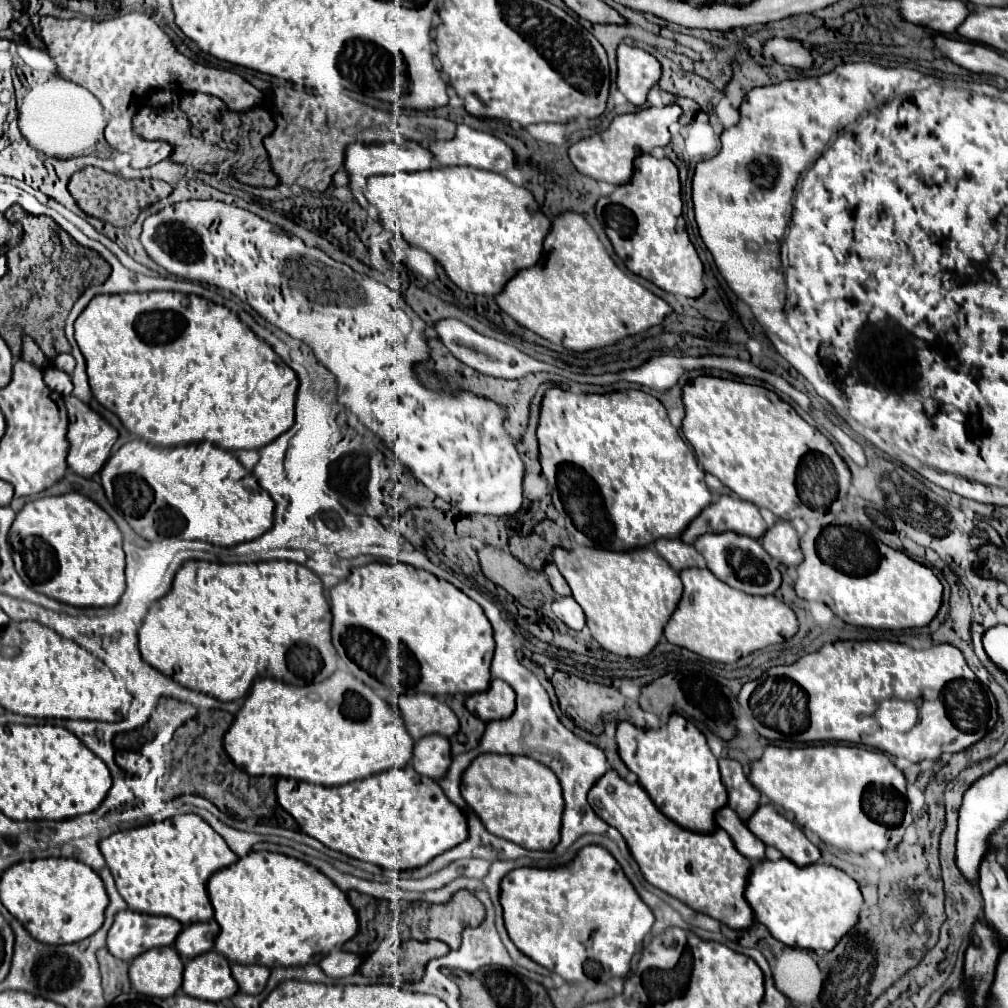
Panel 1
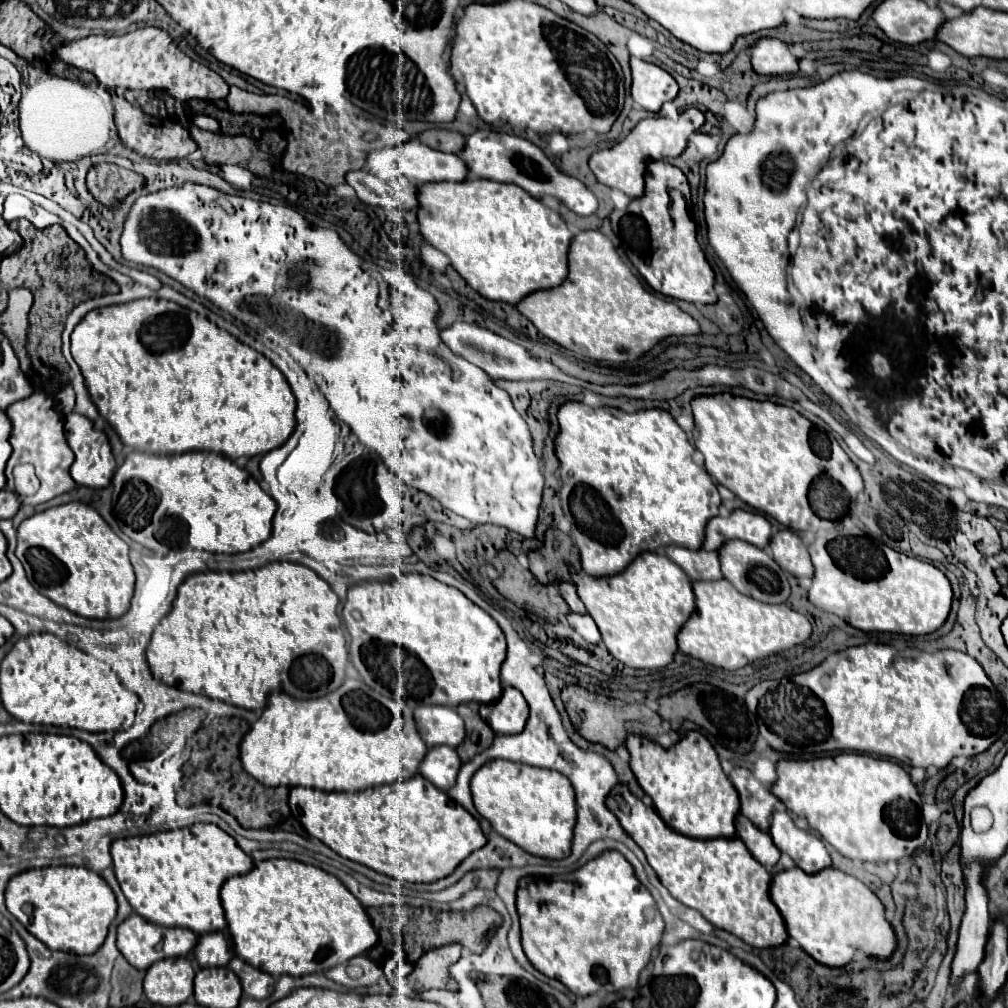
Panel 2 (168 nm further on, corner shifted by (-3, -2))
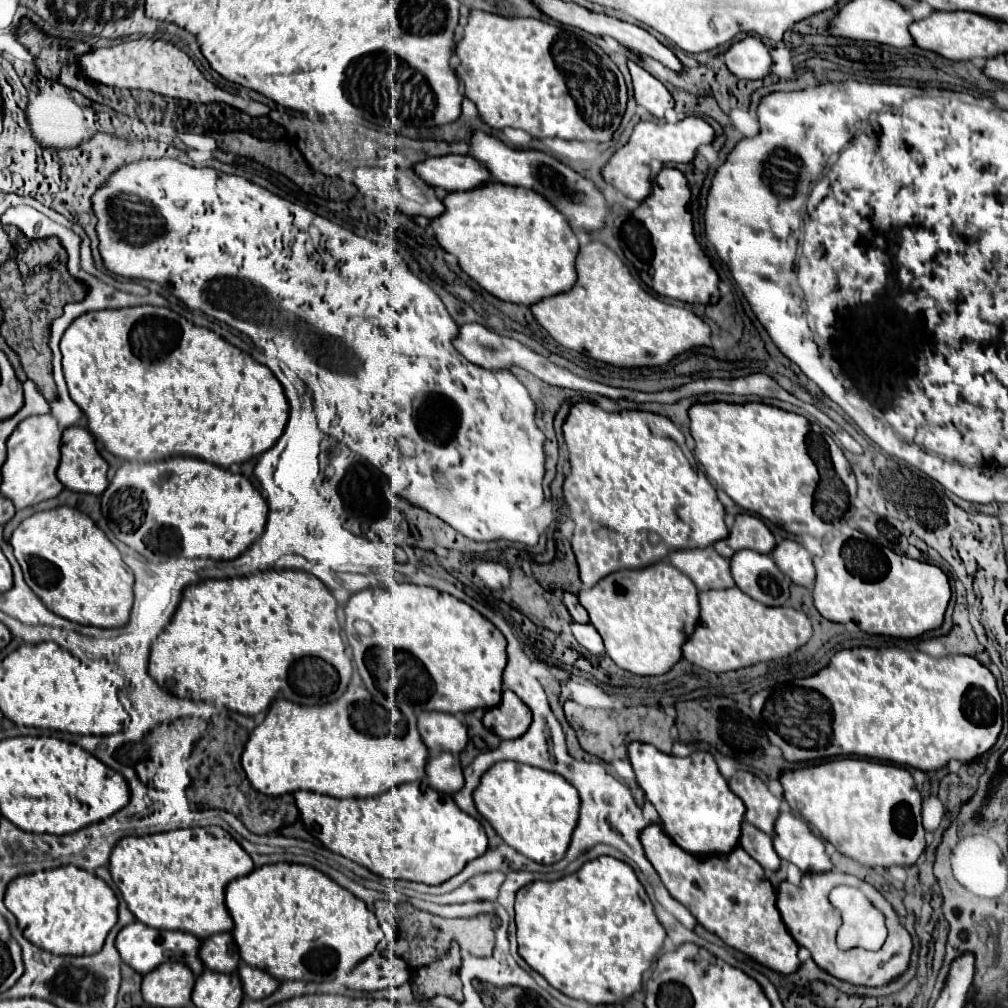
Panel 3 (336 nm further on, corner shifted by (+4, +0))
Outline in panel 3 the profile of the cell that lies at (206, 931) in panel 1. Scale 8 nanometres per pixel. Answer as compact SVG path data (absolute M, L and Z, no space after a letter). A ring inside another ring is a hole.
M231 932L215 934L203 940L199 958L209 970L215 970L215 972L235 972L235 968L241 962L241 956Z

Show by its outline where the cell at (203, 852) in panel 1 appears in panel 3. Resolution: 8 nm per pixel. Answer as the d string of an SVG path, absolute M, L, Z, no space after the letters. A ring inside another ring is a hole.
M219 826L173 830L151 836L125 836L123 840L117 842L111 854L111 876L117 888L121 890L129 910L135 914L139 922L151 928L183 930L201 940L213 936L213 932L233 930L233 920L225 908L225 886L235 878L247 876L253 868L255 866L251 856L233 840L231 834L227 834Z

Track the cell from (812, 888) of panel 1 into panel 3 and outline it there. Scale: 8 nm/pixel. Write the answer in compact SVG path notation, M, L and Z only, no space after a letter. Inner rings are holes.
M823 872L823 874L805 874L799 888L793 886L791 882L783 882L777 888L777 894L779 894L777 908L785 920L785 926L789 928L789 934L795 938L795 942L799 946L805 946L811 952L811 958L815 960L815 964L819 968L823 968L825 972L829 972L837 980L849 982L853 986L879 988L879 986L887 986L889 982L899 978L909 968L909 960L911 960L911 952L913 952L911 934L899 922L895 908L871 884L859 880L851 874ZM841 884L855 886L855 888L863 890L863 894L885 914L889 936L887 936L887 942L883 944L883 948L879 952L869 952L863 948L843 952L837 948L837 930L841 926L841 916L839 916L839 910L829 902L829 890L835 886L841 886Z

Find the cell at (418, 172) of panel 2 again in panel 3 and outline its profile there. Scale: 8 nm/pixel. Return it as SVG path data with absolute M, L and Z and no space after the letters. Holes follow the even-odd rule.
M439 156L415 166L415 172L433 188L445 192L473 190L491 180L491 174L473 156Z

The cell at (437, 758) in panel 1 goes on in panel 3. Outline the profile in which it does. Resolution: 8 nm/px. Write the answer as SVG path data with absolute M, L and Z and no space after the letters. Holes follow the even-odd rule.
M449 752L433 754L427 764L427 780L437 792L447 792L449 796L455 794L459 788L463 788L463 770L459 756Z

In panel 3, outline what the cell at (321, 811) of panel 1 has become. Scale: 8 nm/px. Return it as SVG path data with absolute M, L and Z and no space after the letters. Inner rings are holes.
M425 780L397 786L377 798L331 798L315 792L295 792L301 820L309 834L377 876L443 884L489 848L483 826Z

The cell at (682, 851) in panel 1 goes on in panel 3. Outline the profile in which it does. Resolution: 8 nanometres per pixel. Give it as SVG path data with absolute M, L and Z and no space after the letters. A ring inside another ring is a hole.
M659 824L647 826L641 834L641 842L669 894L679 900L705 930L779 974L793 974L799 970L799 946L777 910L777 890L765 878L763 868L741 846L727 856L701 860L679 848Z

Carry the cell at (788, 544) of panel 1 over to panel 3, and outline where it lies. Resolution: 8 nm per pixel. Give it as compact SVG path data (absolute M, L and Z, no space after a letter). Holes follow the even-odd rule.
M783 540L771 552L779 570L795 584L809 588L815 582L815 566L811 554L795 540Z

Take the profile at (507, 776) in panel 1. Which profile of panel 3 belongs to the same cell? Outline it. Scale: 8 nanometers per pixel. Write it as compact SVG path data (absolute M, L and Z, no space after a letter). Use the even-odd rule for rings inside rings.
M497 762L495 766L491 766L483 774L481 784L475 788L473 800L479 814L495 828L495 832L503 838L505 844L509 844L519 854L539 864L555 864L565 856L571 842L571 834L579 820L579 806L581 806L579 792L563 776L519 762Z

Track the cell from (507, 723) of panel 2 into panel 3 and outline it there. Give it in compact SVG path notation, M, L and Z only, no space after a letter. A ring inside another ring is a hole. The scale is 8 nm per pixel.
M505 690L501 704L485 712L483 724L499 738L513 740L523 736L523 732L531 726L531 710L519 700L519 696Z

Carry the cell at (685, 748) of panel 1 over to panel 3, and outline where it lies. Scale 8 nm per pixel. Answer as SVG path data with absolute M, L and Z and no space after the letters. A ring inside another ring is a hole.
M631 742L629 760L635 768L639 786L645 790L645 798L657 808L661 824L675 844L699 858L727 854L737 848L745 808L739 796L731 792L709 752L679 758L663 754L645 742Z

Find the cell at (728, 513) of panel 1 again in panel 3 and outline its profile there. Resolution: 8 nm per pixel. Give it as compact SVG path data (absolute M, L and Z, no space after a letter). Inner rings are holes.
M739 514L735 518L735 526L731 528L729 536L725 540L719 540L715 544L715 550L721 556L731 558L735 552L745 548L761 554L769 554L771 548L775 548L775 538L759 518L749 514Z

